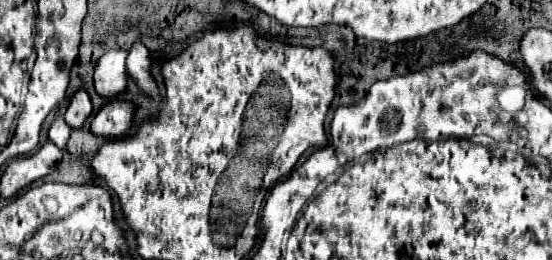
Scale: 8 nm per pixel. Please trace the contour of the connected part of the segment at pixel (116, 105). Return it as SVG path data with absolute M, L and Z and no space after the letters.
M111 100L91 118L91 132L97 136L123 136L133 124L133 106L125 100Z

